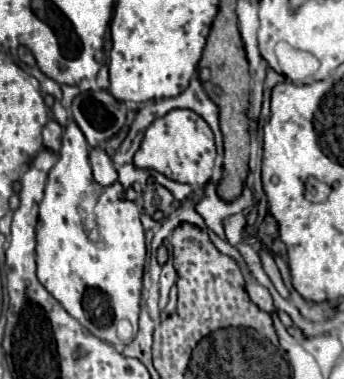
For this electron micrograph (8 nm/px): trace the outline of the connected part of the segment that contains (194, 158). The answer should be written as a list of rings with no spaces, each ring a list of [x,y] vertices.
[[[171,110],[157,118],[145,132],[145,138],[133,158],[135,168],[157,170],[163,176],[189,186],[205,186],[211,178],[215,160],[215,140],[207,122],[193,110]]]

